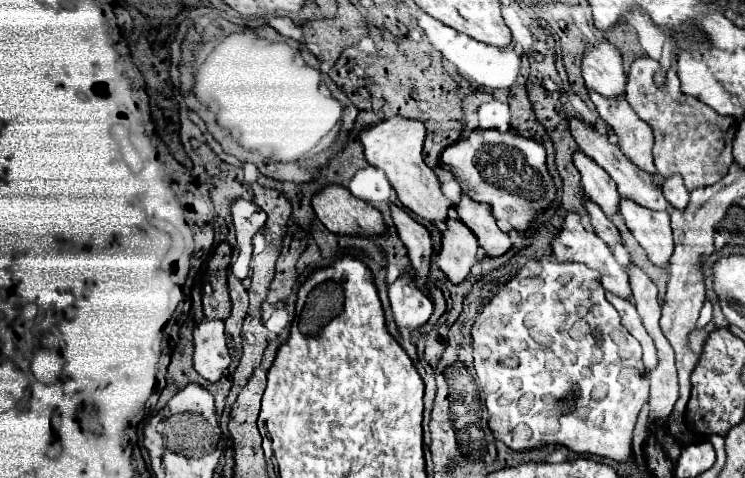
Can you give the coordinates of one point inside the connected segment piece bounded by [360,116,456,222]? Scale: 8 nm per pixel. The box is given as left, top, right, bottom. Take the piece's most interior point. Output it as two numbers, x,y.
395,146

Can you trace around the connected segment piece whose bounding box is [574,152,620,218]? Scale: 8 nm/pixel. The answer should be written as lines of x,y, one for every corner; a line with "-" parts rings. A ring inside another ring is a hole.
582,152
574,154
574,164
582,174
586,196
590,196
608,218
616,216
620,212
620,194
616,192
616,184
610,176
598,164
592,164
592,160

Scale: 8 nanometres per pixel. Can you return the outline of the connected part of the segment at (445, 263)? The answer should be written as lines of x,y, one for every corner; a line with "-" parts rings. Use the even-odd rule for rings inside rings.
450,218
446,222
446,230
442,232
442,248
438,250
436,260
452,284
466,280
476,262
478,248
476,236
462,220

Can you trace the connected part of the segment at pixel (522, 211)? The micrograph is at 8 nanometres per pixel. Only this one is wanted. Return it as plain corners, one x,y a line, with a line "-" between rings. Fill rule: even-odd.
476,128
474,134
460,138
440,154
440,166
454,174
466,196
490,206
492,216
504,232
530,230
558,200
554,176
546,166
544,146
524,136

